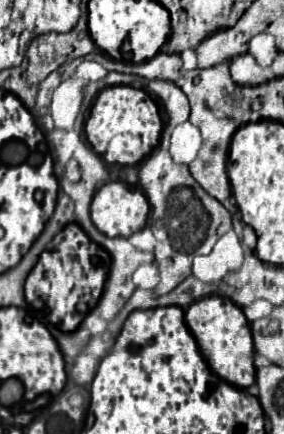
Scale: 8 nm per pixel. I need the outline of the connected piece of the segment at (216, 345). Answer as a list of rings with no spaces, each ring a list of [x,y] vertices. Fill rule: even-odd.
[[[213,295],[213,297],[203,297],[197,299],[189,305],[185,313],[185,321],[195,335],[201,353],[205,355],[209,367],[227,383],[247,389],[255,383],[255,349],[253,349],[253,337],[251,337],[251,327],[247,317],[243,315],[243,309],[237,307],[231,299]]]

